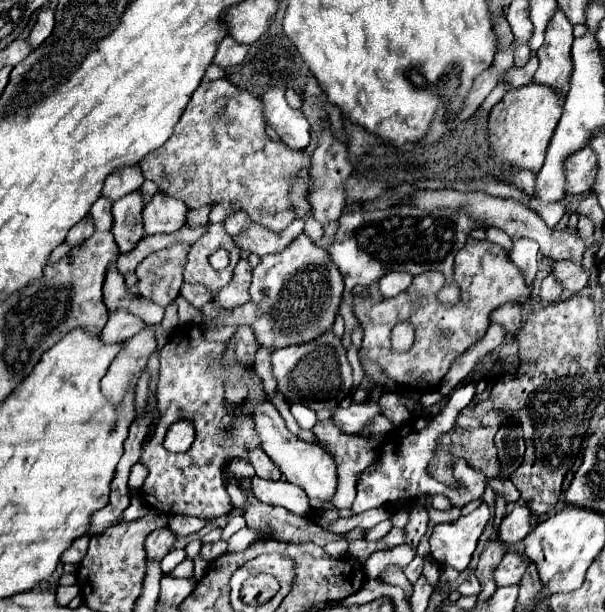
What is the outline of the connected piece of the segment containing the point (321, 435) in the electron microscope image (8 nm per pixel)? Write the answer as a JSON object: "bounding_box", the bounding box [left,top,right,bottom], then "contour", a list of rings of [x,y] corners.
{"bounding_box":[313,420,384,508],"contour":[[[323,420],[323,422],[317,422],[317,426],[313,428],[313,434],[315,434],[315,440],[317,444],[327,450],[333,458],[335,458],[335,464],[337,464],[337,476],[341,478],[341,482],[337,484],[337,492],[331,500],[333,506],[337,508],[349,508],[355,500],[355,482],[357,482],[357,476],[365,470],[367,464],[371,464],[371,460],[375,460],[375,456],[378,456],[379,444],[382,445],[384,439],[365,439],[356,436],[345,436],[331,420]]]}

